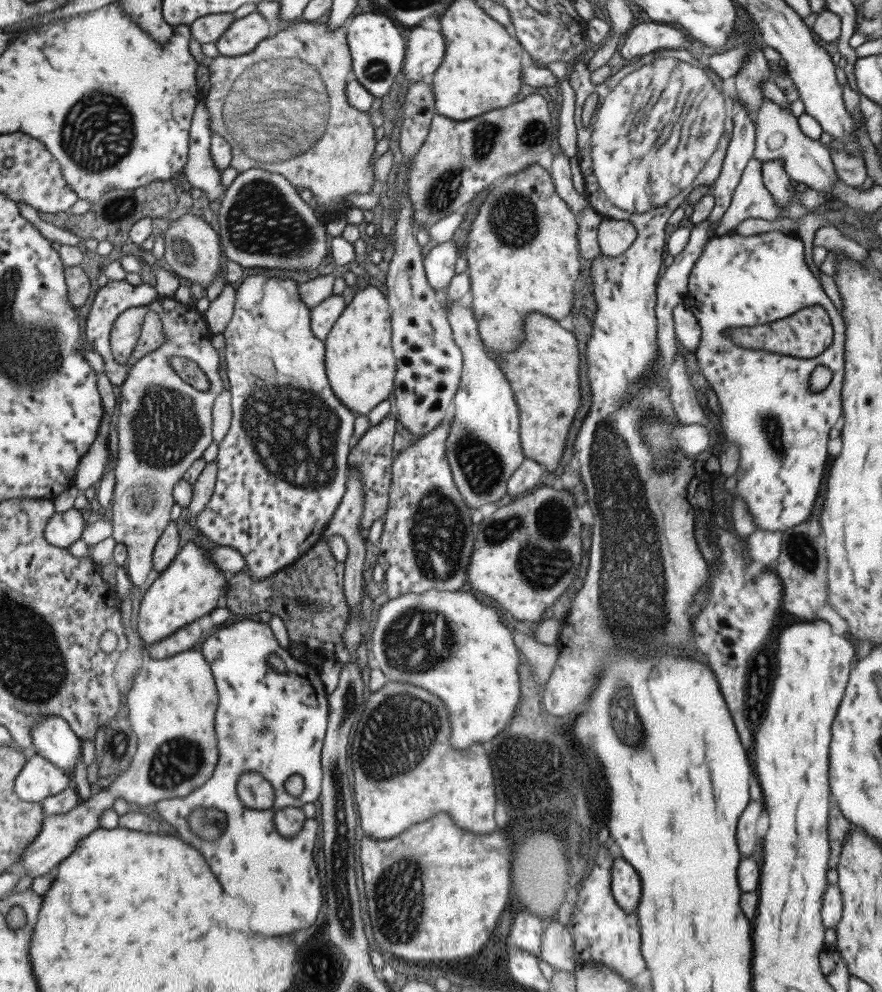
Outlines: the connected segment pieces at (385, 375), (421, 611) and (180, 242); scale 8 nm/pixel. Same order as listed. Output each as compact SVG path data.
M376 287L358 291L325 338L326 376L334 394L359 415L367 415L395 389L396 357L391 345L392 312Z
M432 589L390 599L379 611L371 644L373 660L378 664L374 667L382 670L387 679L410 682L444 700L452 722L452 746L468 748L474 742L486 744L515 716L521 696L518 675L521 661L513 632L502 623L495 607L482 604L470 591Z
M186 215L169 223L168 229L164 232L166 252L164 258L171 272L178 275L180 279L190 280L195 285L208 288L220 270L224 271L225 255L223 247L216 230L208 222L194 215Z

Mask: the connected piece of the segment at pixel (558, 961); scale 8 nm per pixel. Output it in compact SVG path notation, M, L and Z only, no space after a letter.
M548 921L545 923L544 937L540 944L540 955L556 971L564 971L568 975L575 972L578 963L574 959L574 942L569 926L554 926Z

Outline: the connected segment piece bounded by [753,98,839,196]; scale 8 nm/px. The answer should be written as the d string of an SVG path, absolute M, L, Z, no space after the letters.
M764 98L755 117L756 140L753 157L762 162L778 160L791 180L804 183L808 188L831 195L833 186L839 180L829 150L820 141L802 133L797 117L774 101Z

